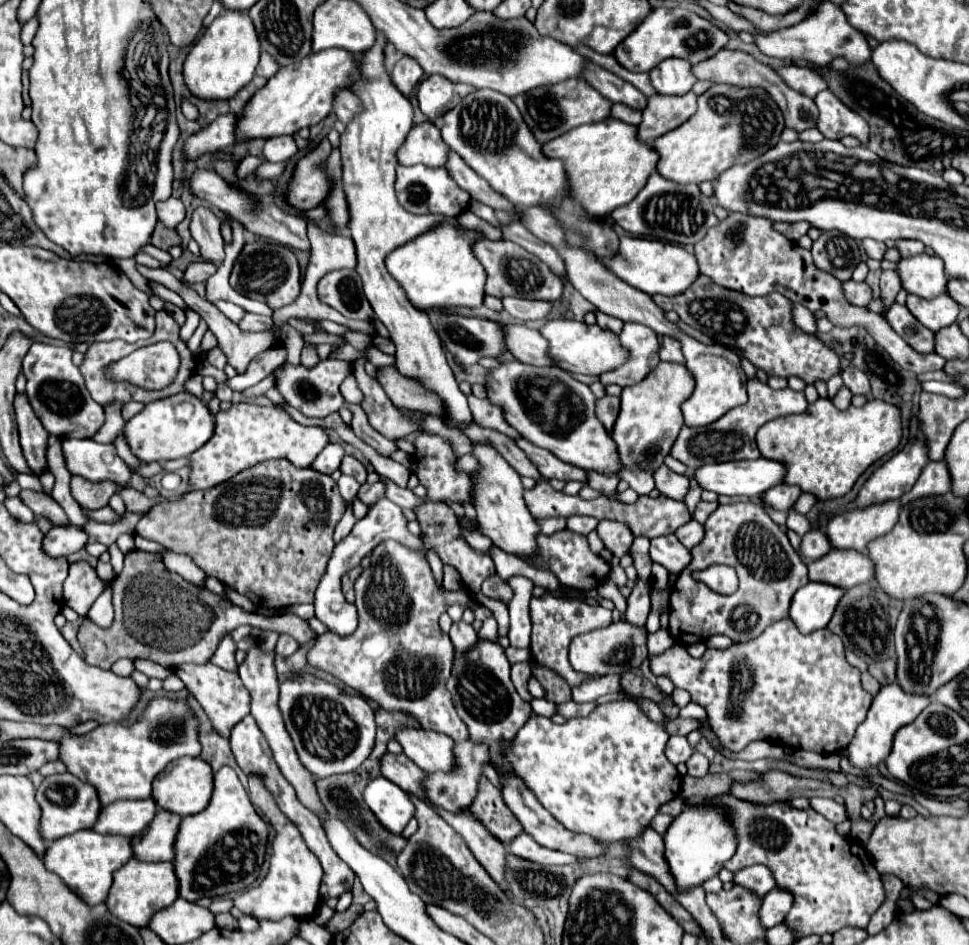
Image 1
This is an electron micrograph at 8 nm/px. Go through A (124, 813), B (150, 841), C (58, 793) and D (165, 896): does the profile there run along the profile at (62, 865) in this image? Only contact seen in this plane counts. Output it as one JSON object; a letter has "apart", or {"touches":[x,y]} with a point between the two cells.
{"A":{"touches":[110,834]},"B":{"touches":[130,848]},"C":{"touches":[68,834]},"D":{"touches":[112,879]}}

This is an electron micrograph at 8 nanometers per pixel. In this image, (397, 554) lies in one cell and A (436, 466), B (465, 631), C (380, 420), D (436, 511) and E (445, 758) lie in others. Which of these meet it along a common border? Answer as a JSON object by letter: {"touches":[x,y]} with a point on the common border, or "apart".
{"A":"apart","B":{"touches":[451,642]},"C":"apart","D":{"touches":[467,592]},"E":{"touches":[437,732]}}

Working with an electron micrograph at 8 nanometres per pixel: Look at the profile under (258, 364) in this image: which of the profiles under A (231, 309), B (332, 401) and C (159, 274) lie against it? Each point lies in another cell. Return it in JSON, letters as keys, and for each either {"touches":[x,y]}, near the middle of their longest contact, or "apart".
{"A":"apart","B":{"touches":[278,366]},"C":{"touches":[257,355]}}

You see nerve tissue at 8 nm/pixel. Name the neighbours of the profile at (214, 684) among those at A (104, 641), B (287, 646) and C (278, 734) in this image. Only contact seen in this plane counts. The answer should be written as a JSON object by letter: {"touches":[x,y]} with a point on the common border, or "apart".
{"A":{"touches":[191,663]},"B":"apart","C":{"touches":[246,689]}}

